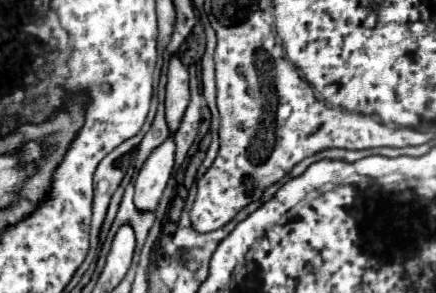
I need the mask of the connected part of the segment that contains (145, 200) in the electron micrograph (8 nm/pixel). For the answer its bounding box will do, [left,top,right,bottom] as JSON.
[133,137,175,213]

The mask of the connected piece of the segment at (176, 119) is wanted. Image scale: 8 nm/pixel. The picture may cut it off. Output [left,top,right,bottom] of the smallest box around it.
[165,57,189,137]

